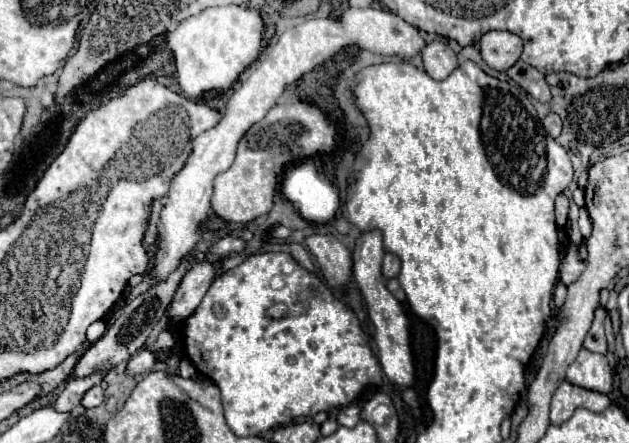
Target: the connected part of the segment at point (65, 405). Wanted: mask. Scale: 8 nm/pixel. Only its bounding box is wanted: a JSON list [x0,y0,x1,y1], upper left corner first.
[54,374,106,412]

